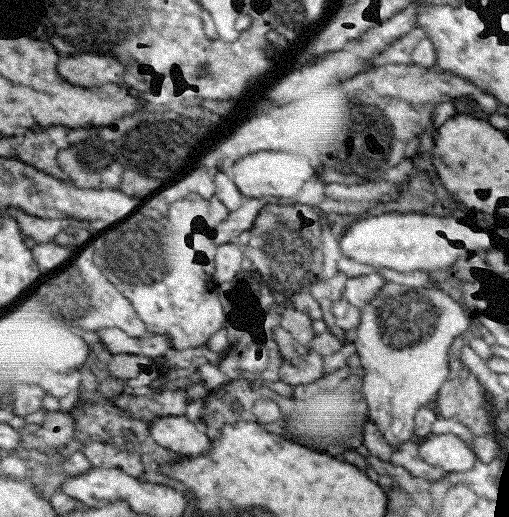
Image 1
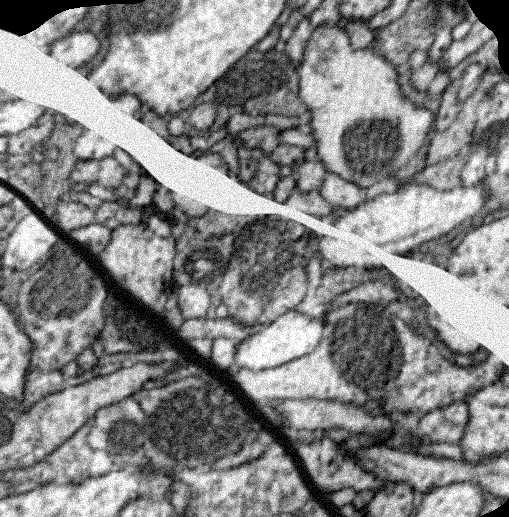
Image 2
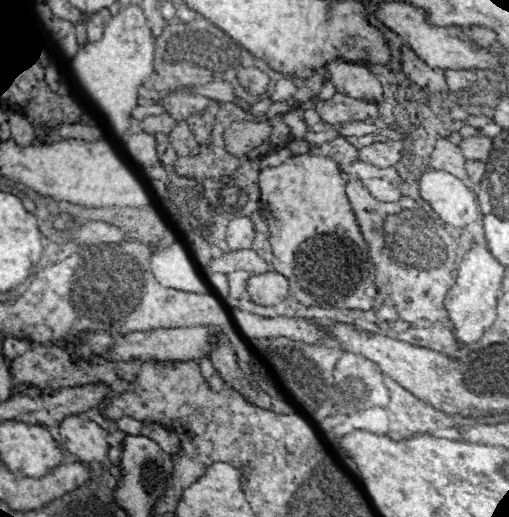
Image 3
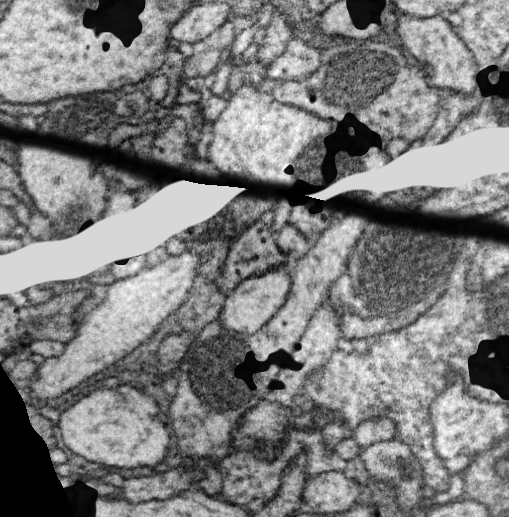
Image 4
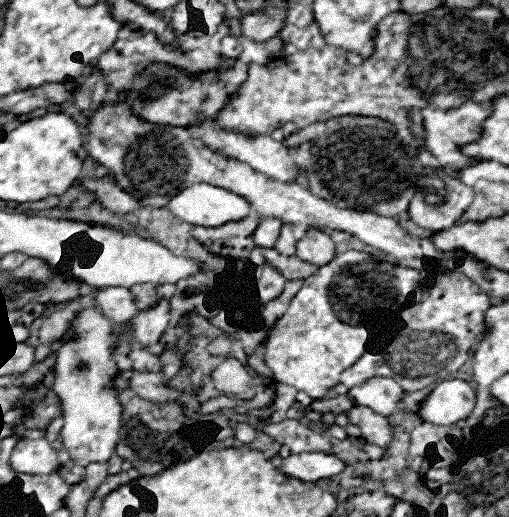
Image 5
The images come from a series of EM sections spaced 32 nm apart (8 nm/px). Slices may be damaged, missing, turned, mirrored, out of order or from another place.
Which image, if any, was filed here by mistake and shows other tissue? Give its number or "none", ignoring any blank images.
none

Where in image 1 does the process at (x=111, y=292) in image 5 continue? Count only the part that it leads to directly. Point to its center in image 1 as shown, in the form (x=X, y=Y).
(x=360, y=291)

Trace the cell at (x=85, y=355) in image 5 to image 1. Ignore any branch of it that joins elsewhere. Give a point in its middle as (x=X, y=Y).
(x=404, y=340)

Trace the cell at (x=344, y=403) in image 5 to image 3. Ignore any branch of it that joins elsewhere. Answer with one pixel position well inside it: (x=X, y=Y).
(x=345, y=151)

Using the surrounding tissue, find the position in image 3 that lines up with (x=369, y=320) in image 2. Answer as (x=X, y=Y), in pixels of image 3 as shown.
(x=106, y=259)

